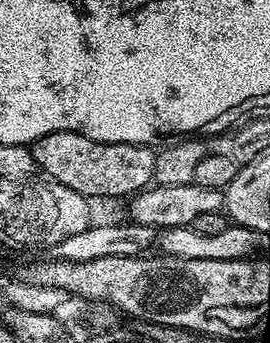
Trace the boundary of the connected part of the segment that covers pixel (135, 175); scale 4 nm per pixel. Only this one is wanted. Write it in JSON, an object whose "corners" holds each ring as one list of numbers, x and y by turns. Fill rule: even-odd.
{"corners":[[59,131,58,133,46,133,46,137,35,139,30,146,37,168,41,172,45,171,48,174,45,176,51,182,66,185,93,200,120,199,123,195,131,197,145,190,156,178,154,173,156,151,141,143,103,143,102,141,94,141,82,133]]}

